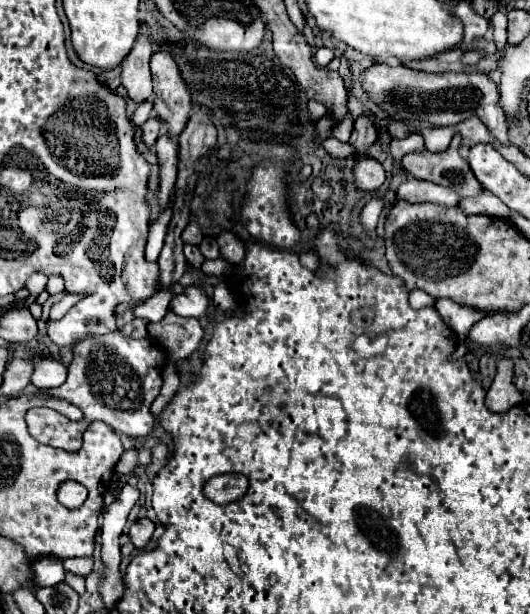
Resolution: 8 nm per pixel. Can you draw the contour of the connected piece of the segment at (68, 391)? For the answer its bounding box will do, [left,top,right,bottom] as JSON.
[40,333,166,437]

